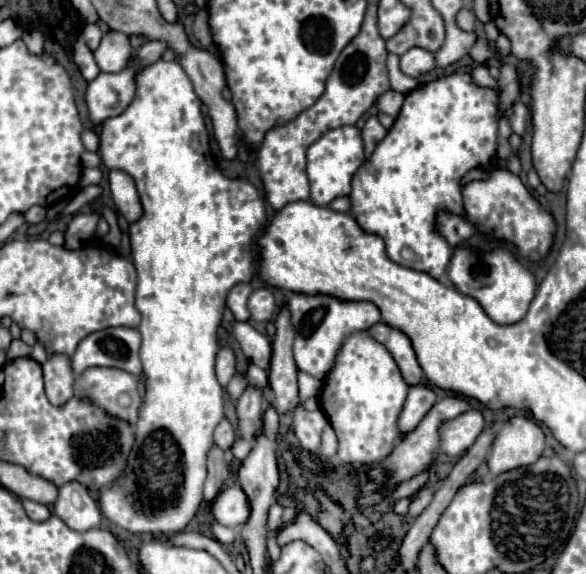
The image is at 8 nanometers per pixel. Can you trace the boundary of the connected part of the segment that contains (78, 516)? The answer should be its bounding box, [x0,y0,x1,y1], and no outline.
[54,481,102,531]

